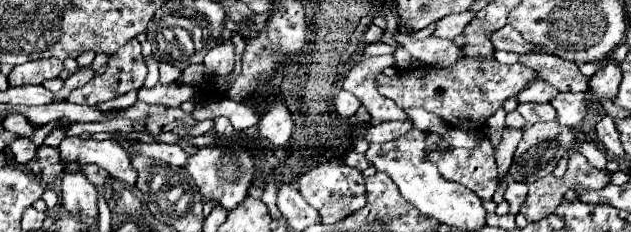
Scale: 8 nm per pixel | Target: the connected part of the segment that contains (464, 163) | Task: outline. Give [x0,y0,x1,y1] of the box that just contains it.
[427,139,499,201]

